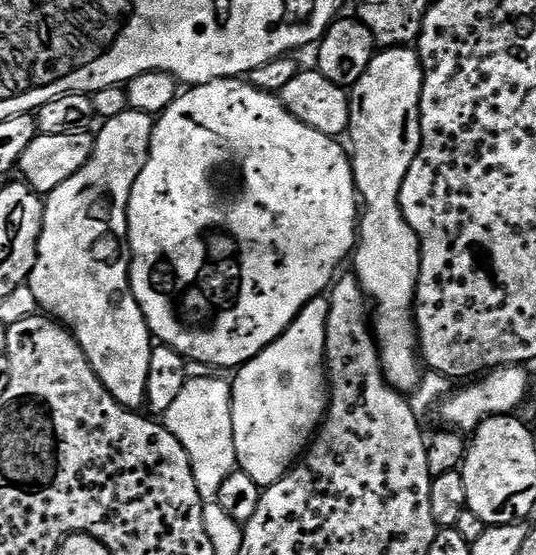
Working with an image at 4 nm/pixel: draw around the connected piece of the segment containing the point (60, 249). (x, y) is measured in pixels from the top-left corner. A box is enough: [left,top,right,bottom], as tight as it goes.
[29,109,155,409]

